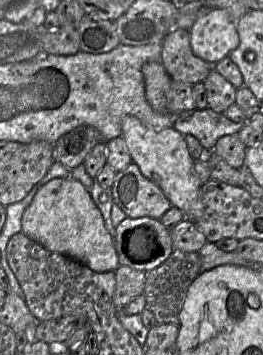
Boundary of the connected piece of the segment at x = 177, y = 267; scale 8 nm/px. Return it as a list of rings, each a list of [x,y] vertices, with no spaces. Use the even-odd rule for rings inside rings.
[[[174,250],[158,267],[145,272],[145,309],[150,310],[158,324],[179,325],[179,313],[182,309],[187,290],[200,274],[200,255],[197,252]]]

